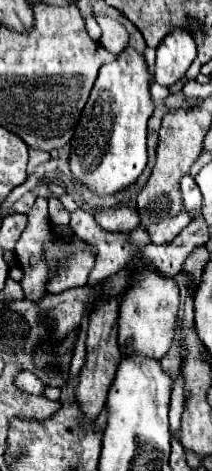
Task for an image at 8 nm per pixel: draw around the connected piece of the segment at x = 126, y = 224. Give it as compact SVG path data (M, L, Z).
M109 208L95 212L95 220L109 232L131 232L139 226L139 212L131 208Z

